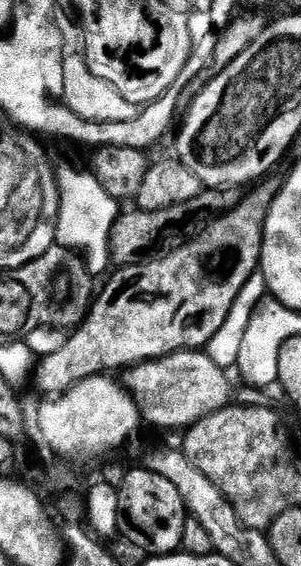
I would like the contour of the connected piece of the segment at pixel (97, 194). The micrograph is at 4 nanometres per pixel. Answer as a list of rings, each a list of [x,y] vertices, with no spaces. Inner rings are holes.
[[[68,168],[57,173],[59,209],[55,243],[83,253],[91,277],[98,278],[98,275],[107,273],[110,237],[120,213],[120,204],[107,185],[93,171],[90,172]]]

